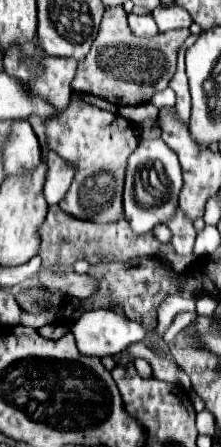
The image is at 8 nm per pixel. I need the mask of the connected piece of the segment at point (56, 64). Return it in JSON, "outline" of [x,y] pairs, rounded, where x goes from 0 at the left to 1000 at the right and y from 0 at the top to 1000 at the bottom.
{"outline":[[[199,125],[181,139],[190,166],[136,179],[136,197],[154,201],[154,210],[190,215],[235,237],[253,237],[262,251],[285,248],[312,237],[330,213],[317,183],[339,170],[344,143],[353,139],[335,130]]]}

